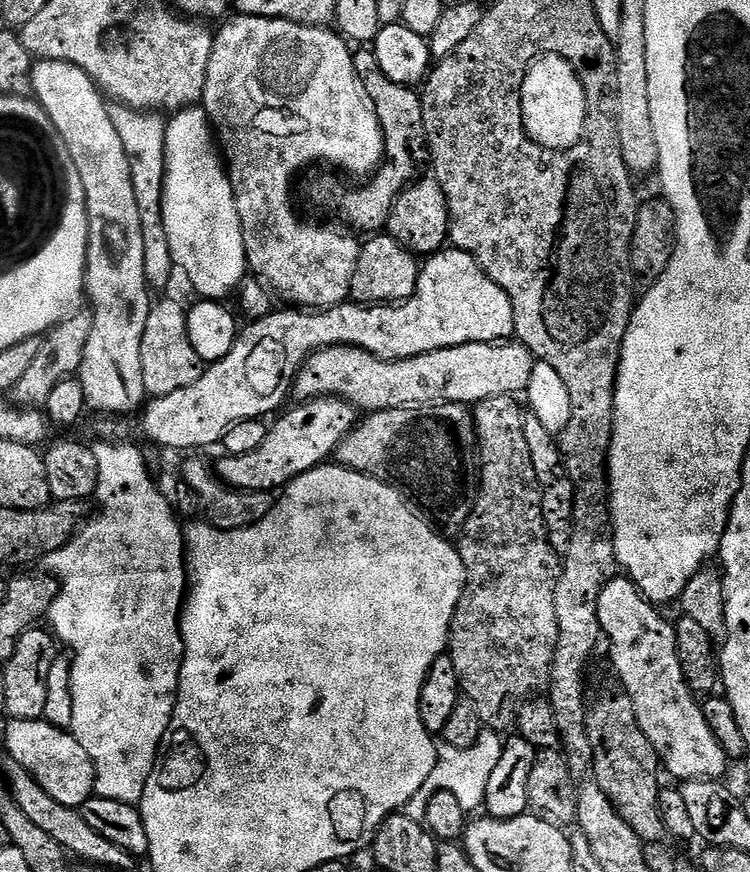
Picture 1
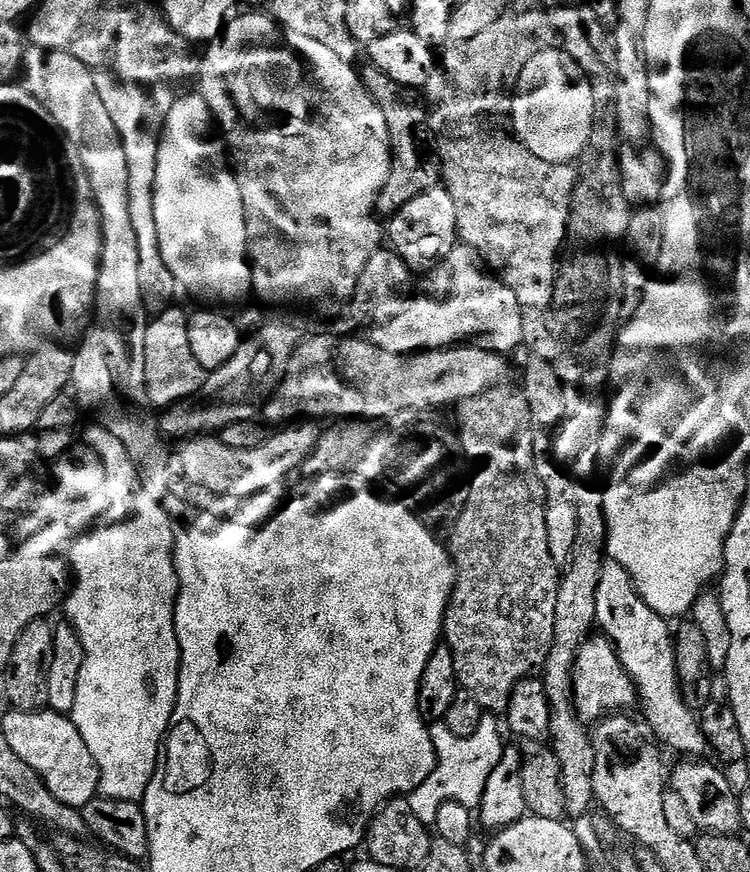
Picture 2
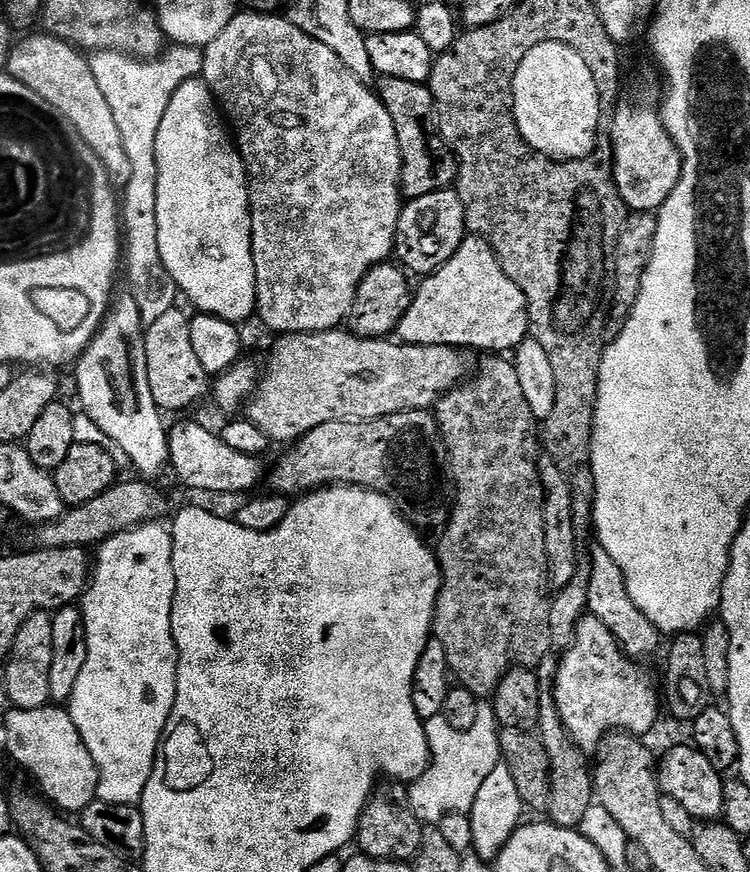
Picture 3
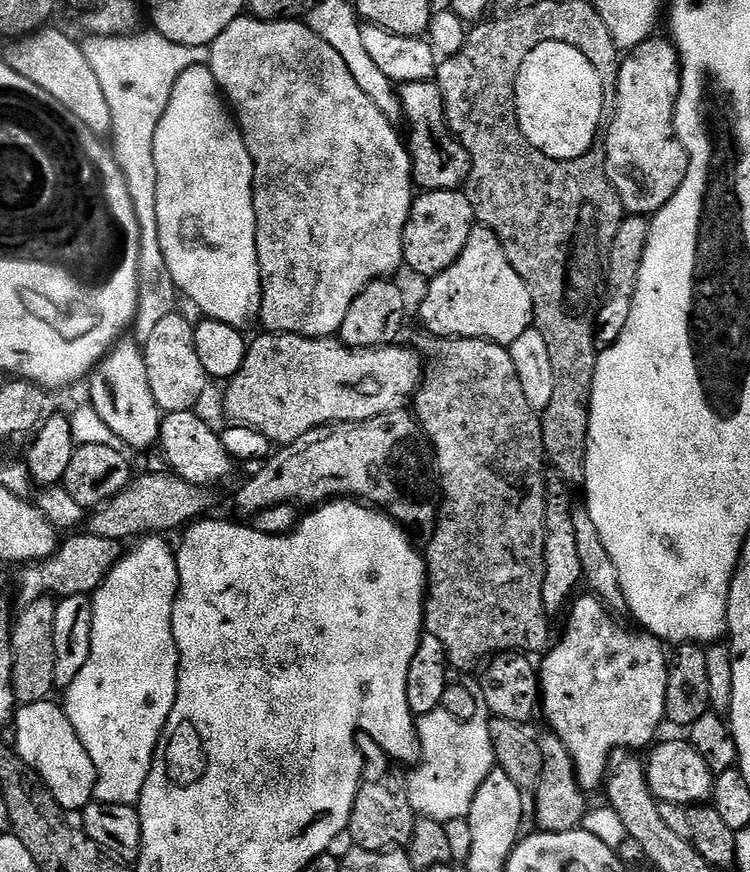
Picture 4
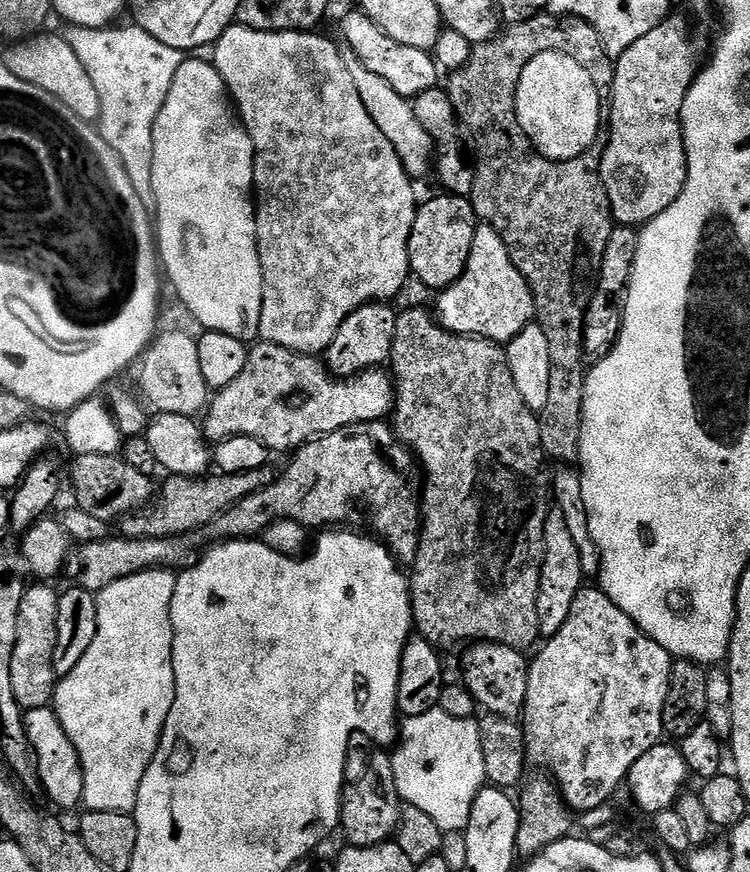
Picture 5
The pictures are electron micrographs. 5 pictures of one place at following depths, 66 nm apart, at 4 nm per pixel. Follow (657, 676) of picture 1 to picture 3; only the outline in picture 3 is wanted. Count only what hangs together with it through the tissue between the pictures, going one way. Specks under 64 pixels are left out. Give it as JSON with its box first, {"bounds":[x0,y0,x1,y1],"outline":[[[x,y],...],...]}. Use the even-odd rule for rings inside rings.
{"bounds":[588,546,662,658],"outline":[[[599,546],[593,548],[592,557],[590,557],[592,569],[590,570],[588,612],[602,622],[606,622],[606,630],[610,630],[610,634],[614,634],[620,648],[628,656],[644,658],[640,656],[654,655],[660,648],[662,634],[654,626],[654,622],[650,622],[650,618],[646,618],[646,614],[642,614],[642,610],[638,610],[638,606],[634,606],[634,602],[626,590],[626,582],[618,562],[614,562],[614,558],[610,558],[610,554],[606,554],[604,548]]]}

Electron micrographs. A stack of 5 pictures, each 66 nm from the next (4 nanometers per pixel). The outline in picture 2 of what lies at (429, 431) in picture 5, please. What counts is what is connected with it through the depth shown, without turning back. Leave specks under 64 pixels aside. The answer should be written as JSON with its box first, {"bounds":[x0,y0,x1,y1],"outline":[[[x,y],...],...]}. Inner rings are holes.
{"bounds":[442,386,562,714],"outline":[[[501,386],[491,388],[474,398],[466,398],[461,404],[455,405],[454,424],[458,429],[460,445],[464,447],[465,457],[477,464],[476,473],[473,471],[468,485],[468,504],[462,510],[456,524],[451,525],[452,537],[446,540],[446,547],[452,557],[452,563],[456,565],[456,584],[452,588],[452,597],[448,603],[448,609],[444,615],[444,631],[442,633],[443,643],[454,654],[454,670],[456,671],[457,685],[463,691],[470,693],[482,706],[485,713],[504,714],[507,713],[510,694],[514,686],[520,680],[535,677],[541,671],[546,662],[546,654],[550,654],[550,646],[554,642],[554,606],[558,606],[558,586],[562,575],[561,565],[552,561],[550,546],[546,538],[546,494],[544,483],[536,473],[536,438],[533,416],[530,404],[519,387],[508,388]]]}

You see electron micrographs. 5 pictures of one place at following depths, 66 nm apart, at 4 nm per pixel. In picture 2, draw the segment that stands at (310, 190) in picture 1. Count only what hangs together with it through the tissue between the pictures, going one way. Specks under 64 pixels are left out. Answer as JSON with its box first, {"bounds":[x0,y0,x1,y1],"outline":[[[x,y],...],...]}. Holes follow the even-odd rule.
{"bounds":[362,66,426,214],"outline":[[[371,66],[365,67],[362,72],[362,79],[368,93],[374,98],[374,102],[378,102],[378,106],[382,110],[382,114],[386,114],[386,126],[390,130],[390,138],[392,139],[392,173],[386,182],[386,186],[380,192],[379,211],[384,214],[397,212],[402,206],[406,206],[406,202],[410,202],[410,198],[414,198],[417,194],[418,185],[416,185],[416,168],[412,163],[416,160],[416,124],[423,125],[426,120],[426,112],[423,107],[420,108],[411,100],[411,95],[402,94],[402,89],[398,82],[394,82],[394,78],[390,78],[386,74],[382,74],[382,70]]]}

